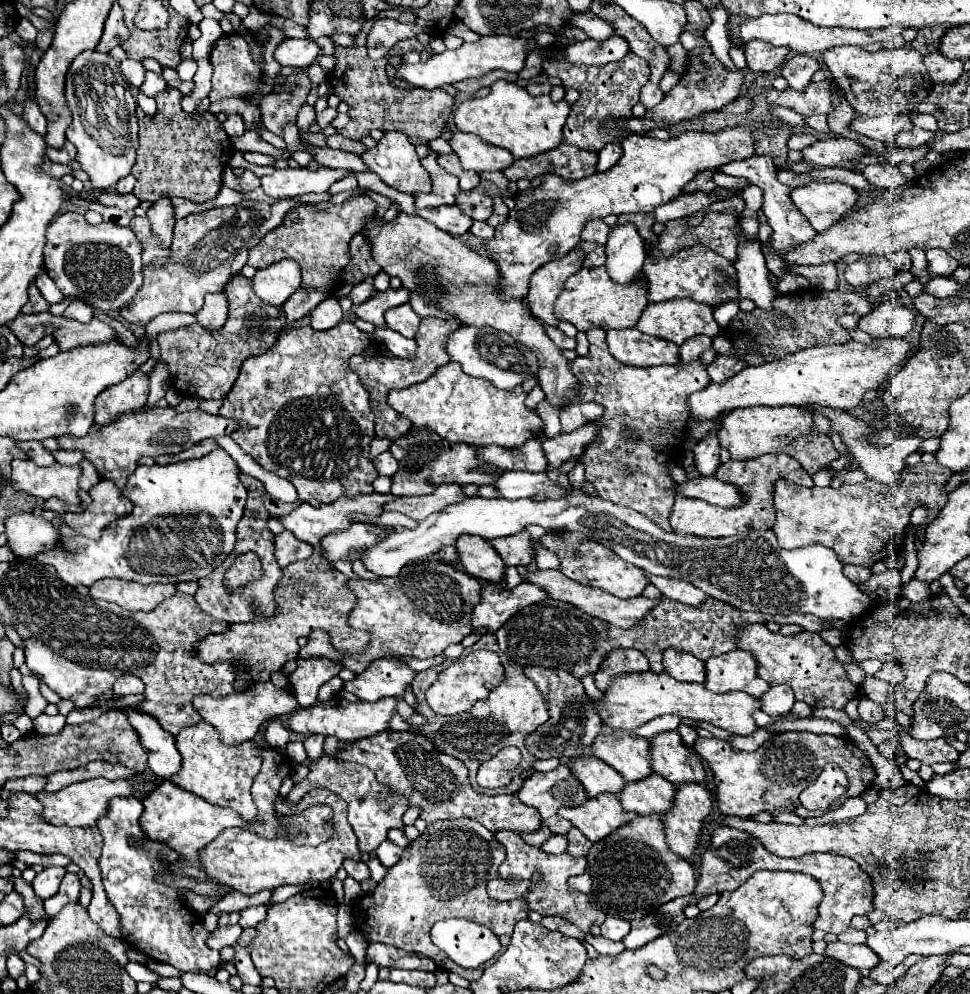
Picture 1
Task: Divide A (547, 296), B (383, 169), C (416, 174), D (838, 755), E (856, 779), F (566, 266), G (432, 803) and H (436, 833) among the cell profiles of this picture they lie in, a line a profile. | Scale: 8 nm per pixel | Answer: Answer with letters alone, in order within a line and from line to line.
A F
B C
D E
G
H

